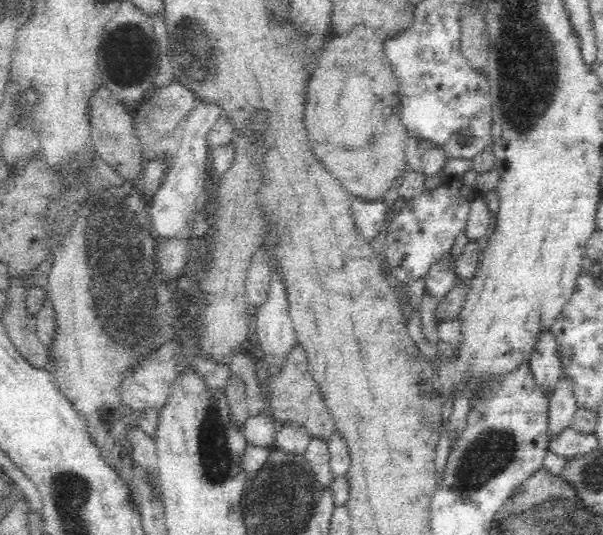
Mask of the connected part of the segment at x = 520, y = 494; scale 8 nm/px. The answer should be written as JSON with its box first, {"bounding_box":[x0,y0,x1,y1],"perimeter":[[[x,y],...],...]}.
{"bounding_box":[503,468,579,514],"perimeter":[[[539,468],[515,487],[503,504],[504,510],[510,510],[510,514],[524,512],[534,504],[540,504],[552,496],[564,496],[564,494],[570,500],[578,500],[579,491],[573,480]]]}

